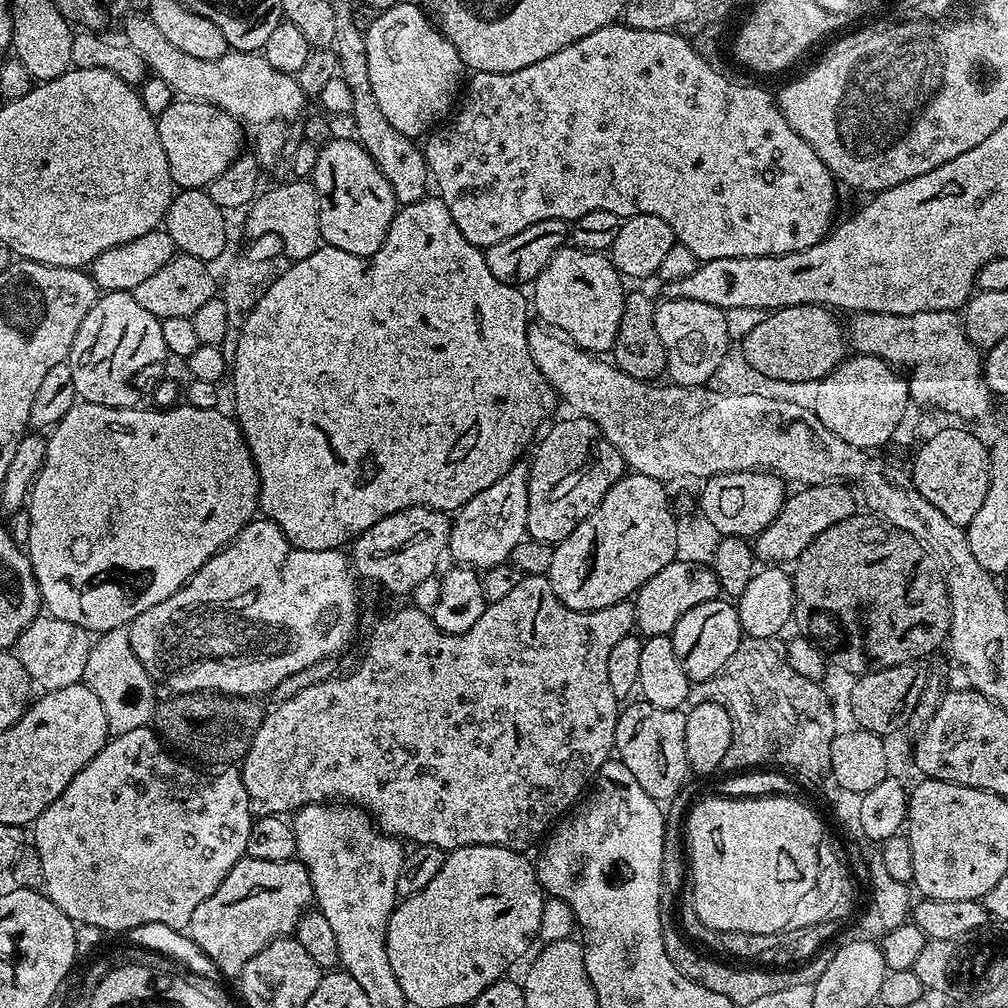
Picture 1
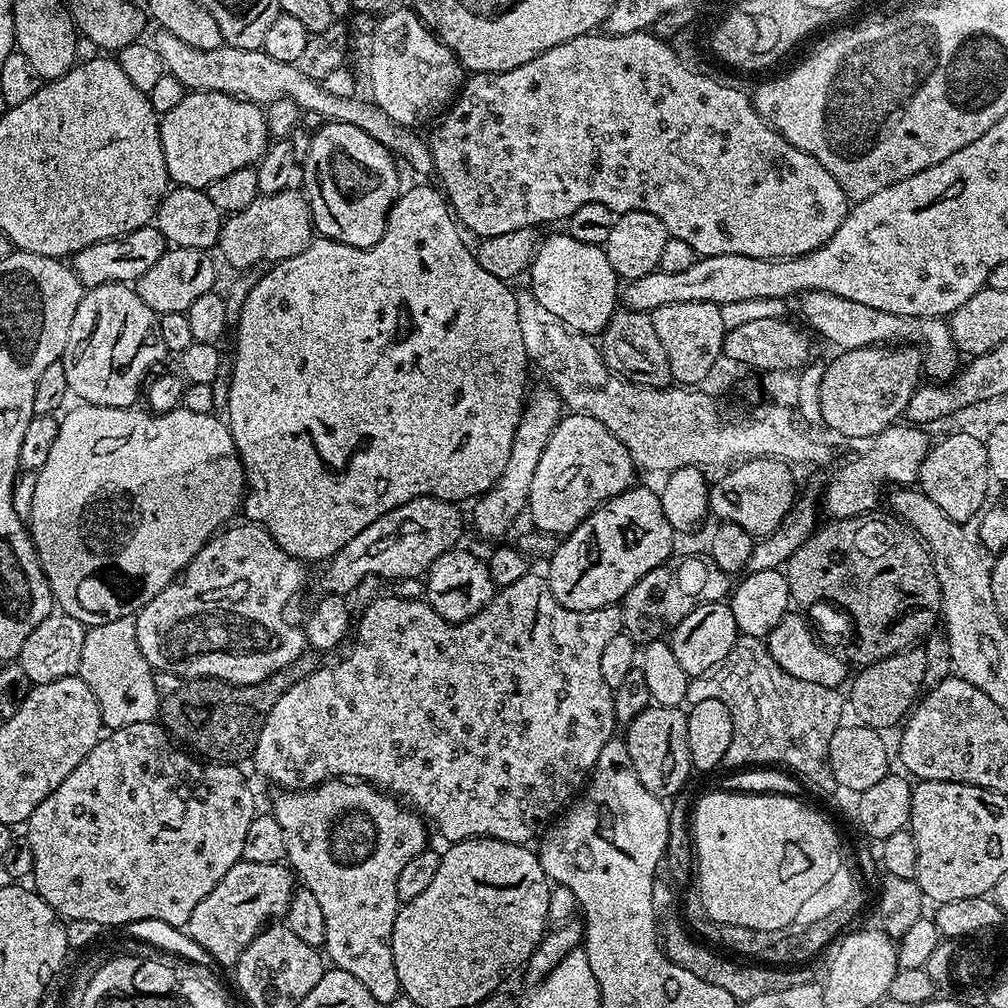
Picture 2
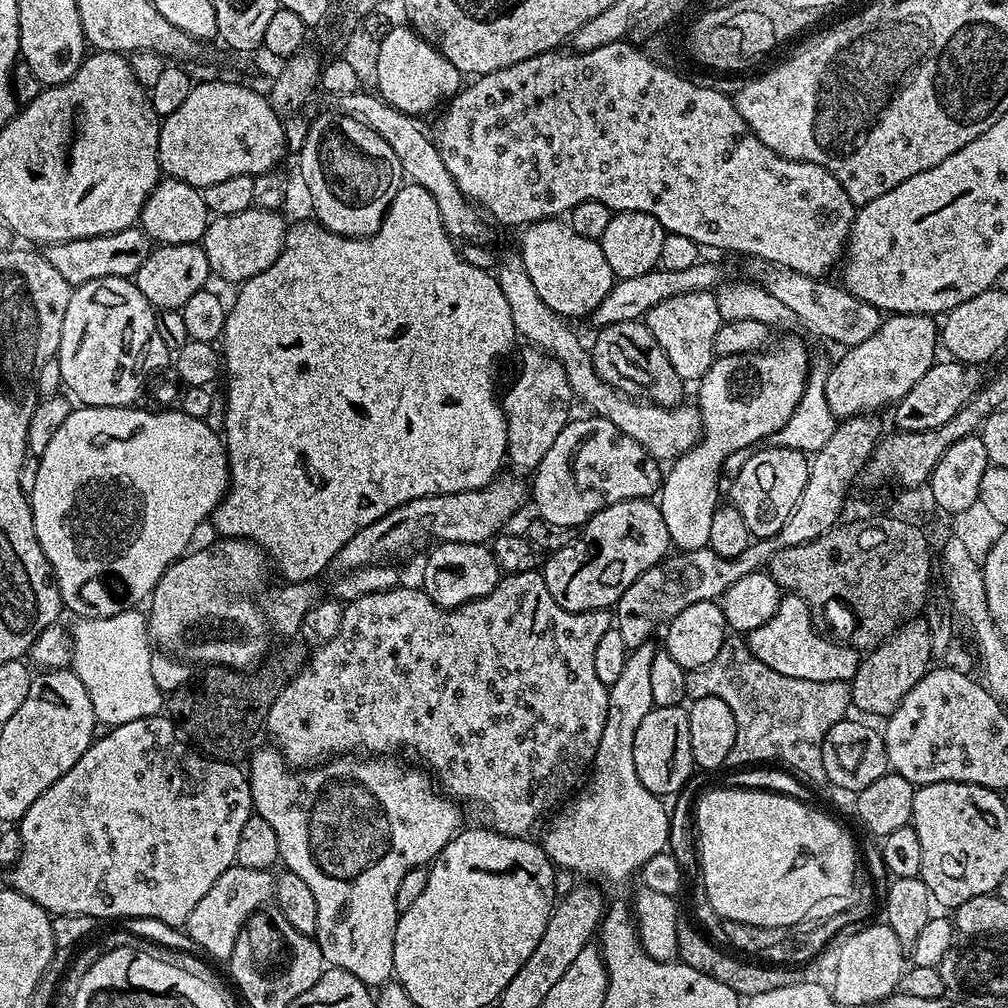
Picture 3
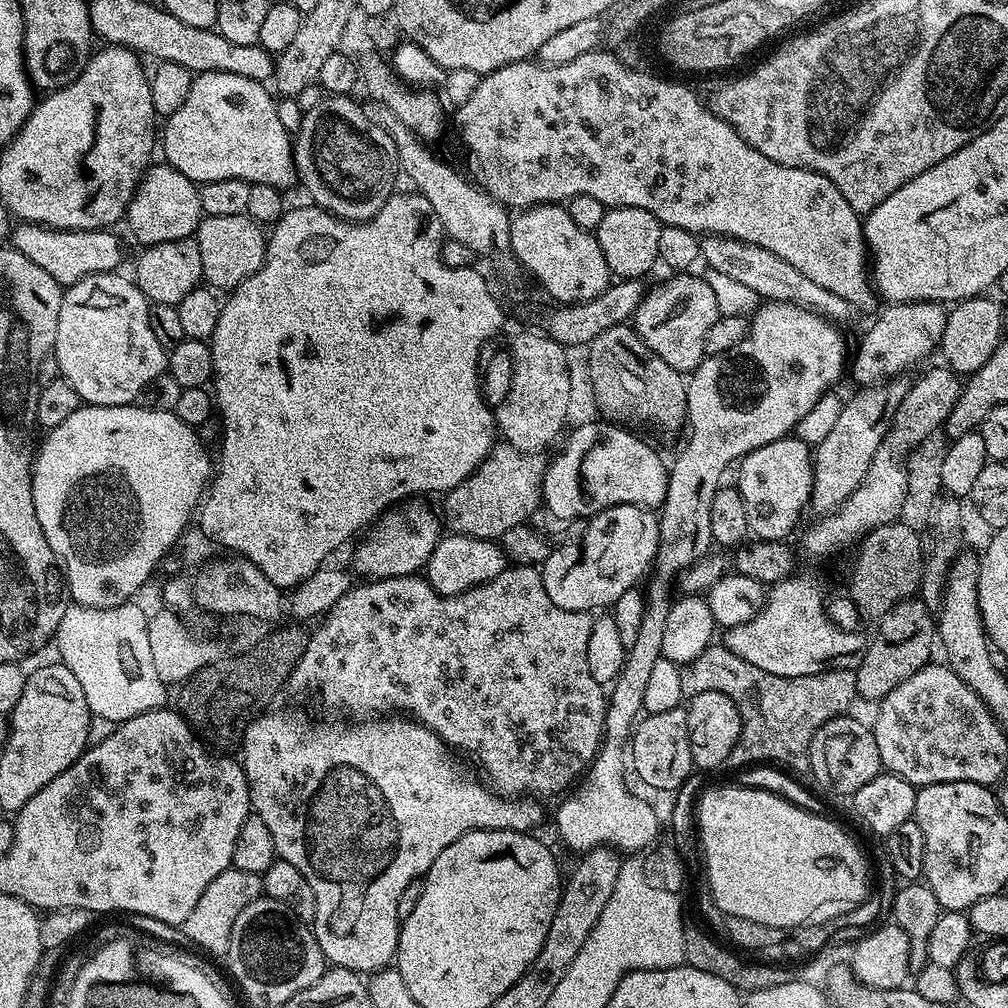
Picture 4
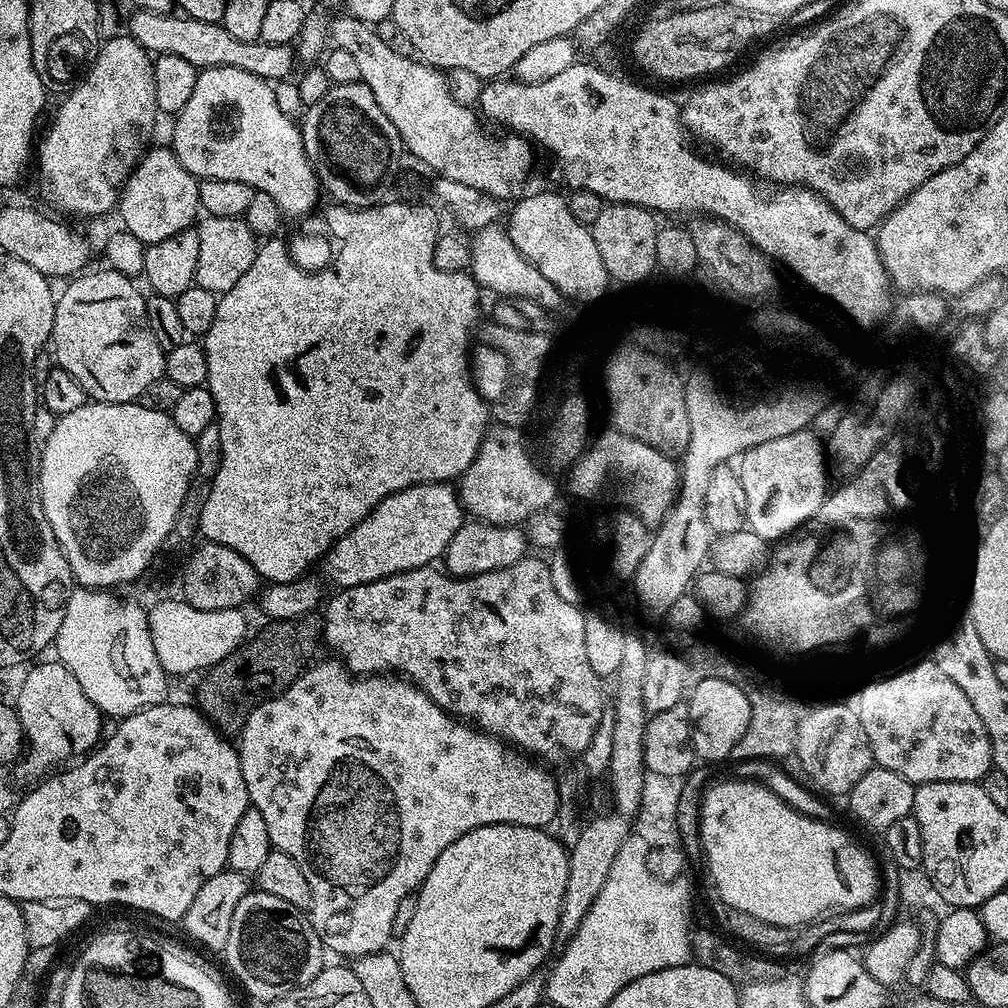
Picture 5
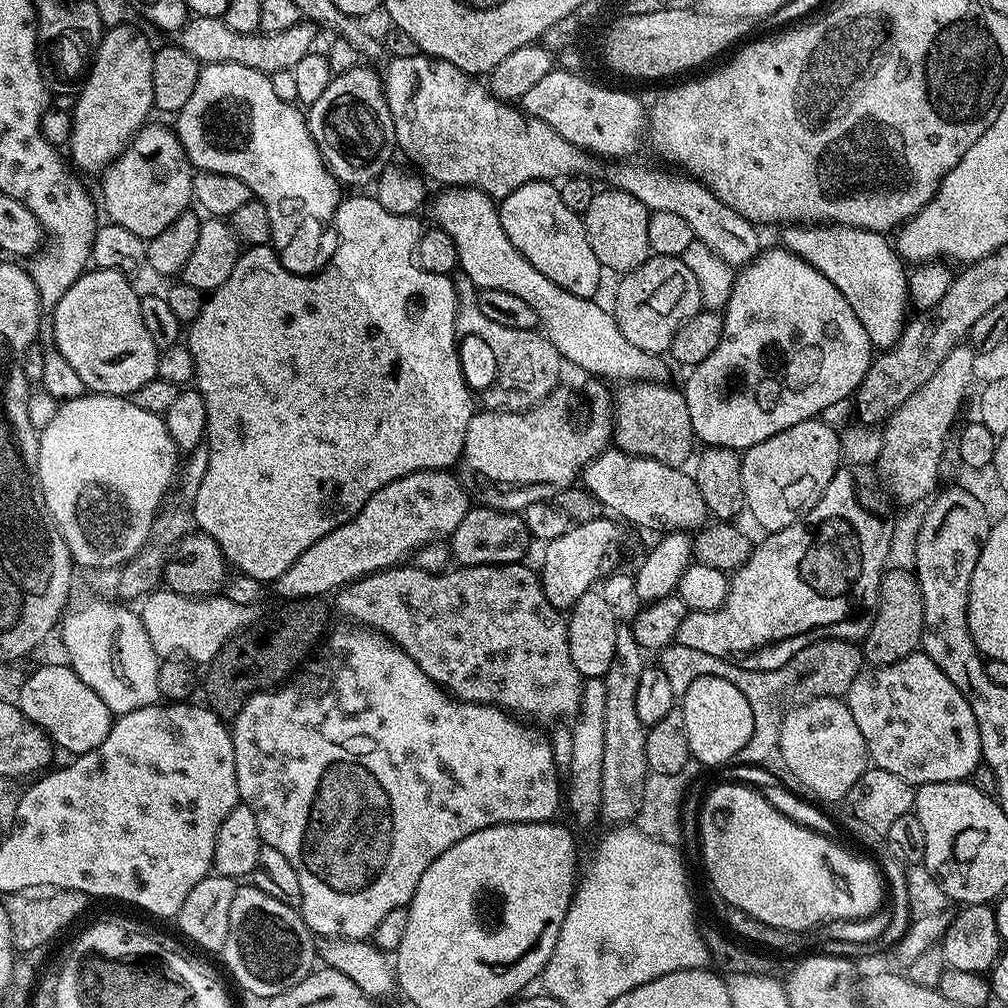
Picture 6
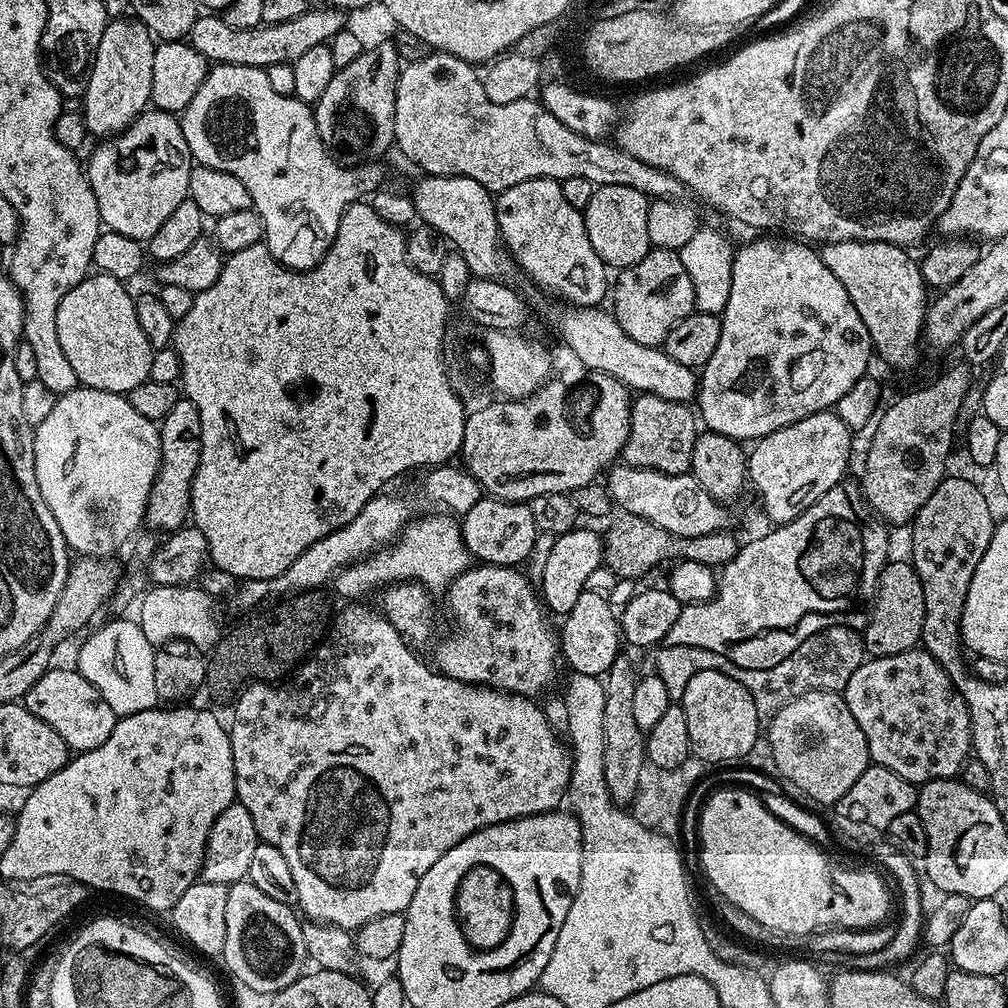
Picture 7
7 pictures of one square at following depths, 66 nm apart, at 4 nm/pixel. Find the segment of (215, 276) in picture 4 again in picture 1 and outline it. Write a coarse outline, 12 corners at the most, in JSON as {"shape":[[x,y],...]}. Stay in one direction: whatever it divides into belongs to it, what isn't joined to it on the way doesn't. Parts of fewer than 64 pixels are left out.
{"shape":[[311,179],[257,195],[248,236],[278,234],[295,262],[321,247]]}

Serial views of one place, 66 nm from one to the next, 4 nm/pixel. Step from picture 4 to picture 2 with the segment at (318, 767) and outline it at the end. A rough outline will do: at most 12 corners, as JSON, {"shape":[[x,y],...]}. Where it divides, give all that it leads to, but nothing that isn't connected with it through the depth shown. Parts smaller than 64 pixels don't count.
{"shape":[[375,784],[280,790],[287,863],[323,951],[377,1005],[401,995],[398,874],[429,843]]}

